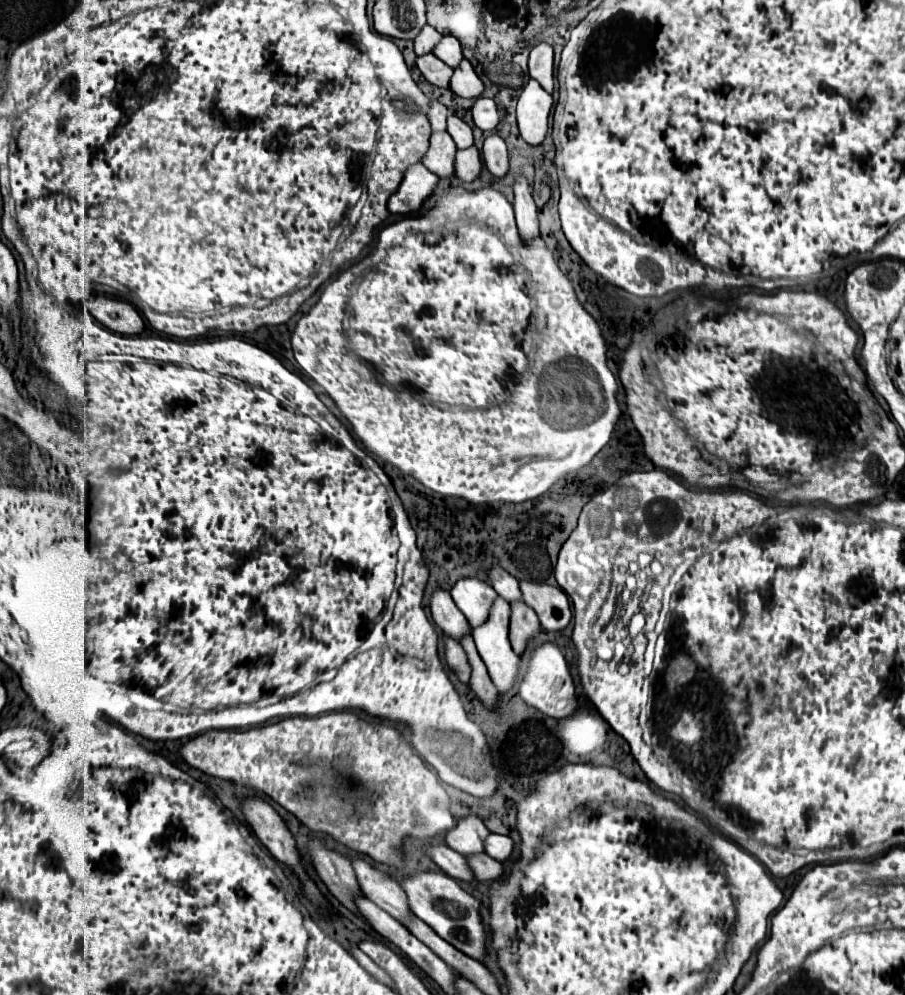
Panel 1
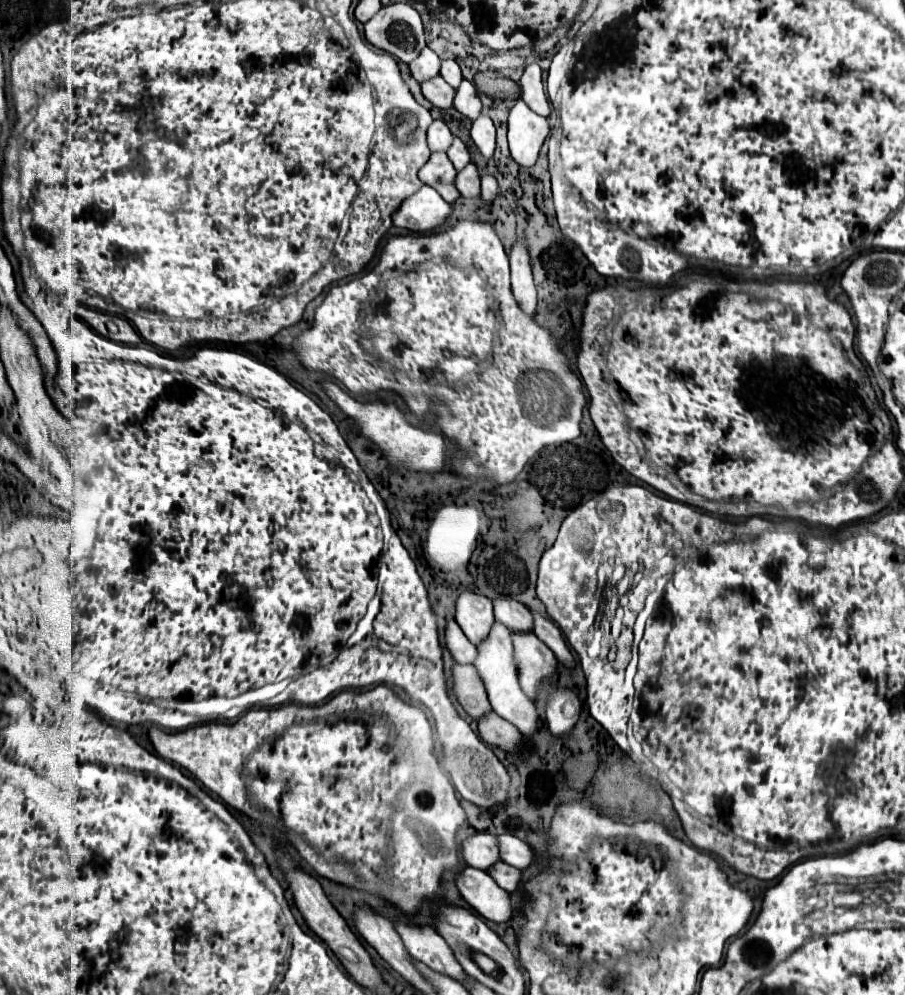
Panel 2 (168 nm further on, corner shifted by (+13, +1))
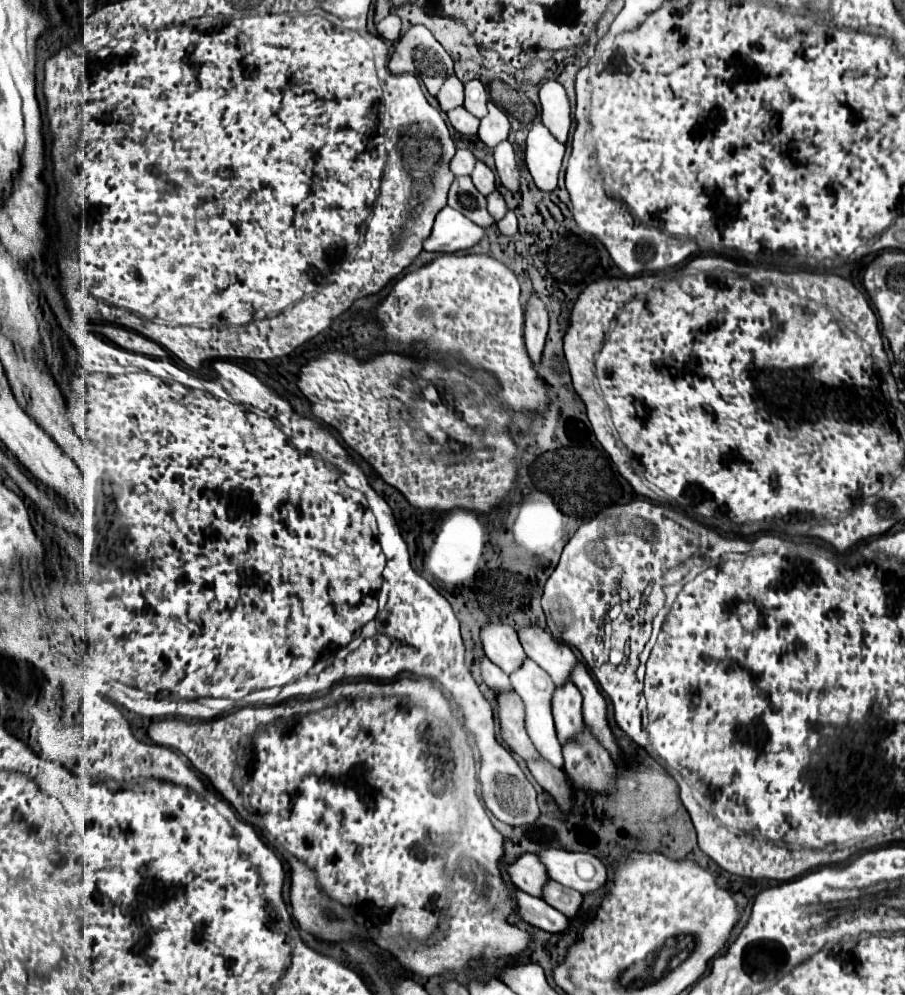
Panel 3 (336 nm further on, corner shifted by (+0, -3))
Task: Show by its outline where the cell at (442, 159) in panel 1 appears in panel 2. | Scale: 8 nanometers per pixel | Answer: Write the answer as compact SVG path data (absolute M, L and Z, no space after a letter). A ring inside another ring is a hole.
M432 153L418 175L426 185L434 187L448 203L454 203L460 197L460 193L454 187L456 169L446 153Z

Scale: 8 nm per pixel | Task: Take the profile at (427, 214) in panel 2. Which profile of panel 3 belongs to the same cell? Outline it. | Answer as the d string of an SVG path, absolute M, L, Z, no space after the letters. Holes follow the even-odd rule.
M445 207L437 215L433 231L423 247L429 253L457 253L475 247L483 239L485 231L479 225L459 215L459 211Z

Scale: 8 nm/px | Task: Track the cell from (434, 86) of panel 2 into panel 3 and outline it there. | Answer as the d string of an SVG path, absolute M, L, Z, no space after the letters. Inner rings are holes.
M465 107L449 111L447 119L453 125L453 129L457 133L461 133L463 137L467 137L467 139L473 139L477 135L477 131L479 131L479 119L473 117Z

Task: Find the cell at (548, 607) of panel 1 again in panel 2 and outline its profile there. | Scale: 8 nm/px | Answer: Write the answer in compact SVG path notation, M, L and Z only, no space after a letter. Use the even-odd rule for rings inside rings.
M530 611L532 613L532 619L534 619L534 633L540 641L544 641L552 651L554 655L562 661L562 665L568 665L570 669L574 667L574 659L566 647L566 641L560 633L560 629L556 627L556 623L548 617L548 615L542 615L538 611Z

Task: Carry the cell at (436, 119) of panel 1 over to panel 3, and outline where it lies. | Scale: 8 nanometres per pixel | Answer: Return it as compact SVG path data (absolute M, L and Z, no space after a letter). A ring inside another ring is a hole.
M457 149L457 155L453 157L449 167L455 175L471 175L471 171L475 169L475 163L477 159L469 149Z

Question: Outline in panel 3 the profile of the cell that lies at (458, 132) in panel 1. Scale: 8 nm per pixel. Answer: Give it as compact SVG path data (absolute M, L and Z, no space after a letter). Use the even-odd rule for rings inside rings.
M477 161L471 179L473 179L475 187L479 189L479 193L483 193L485 197L495 189L495 175L493 175L493 171L485 163L481 163L481 161Z

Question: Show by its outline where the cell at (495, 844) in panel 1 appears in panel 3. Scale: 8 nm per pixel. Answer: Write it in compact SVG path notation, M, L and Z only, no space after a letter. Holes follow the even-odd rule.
M543 849L537 853L553 881L579 893L593 893L607 883L605 863L591 853L571 853L563 849Z

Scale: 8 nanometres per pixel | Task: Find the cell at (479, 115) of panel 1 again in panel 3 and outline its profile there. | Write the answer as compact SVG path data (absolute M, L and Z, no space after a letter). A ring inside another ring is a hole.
M503 141L495 147L493 151L495 155L495 165L497 165L497 175L503 183L505 189L509 189L511 193L519 193L521 183L519 183L519 167L515 161L515 151L511 147L509 141Z

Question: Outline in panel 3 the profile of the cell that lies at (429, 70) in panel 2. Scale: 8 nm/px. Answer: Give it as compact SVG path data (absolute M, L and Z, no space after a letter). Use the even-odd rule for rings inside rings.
M451 75L451 77L445 79L445 83L443 83L443 87L441 87L439 95L437 95L437 101L439 101L441 109L445 113L449 113L451 109L463 105L463 97L465 97L463 95L463 83L455 75Z

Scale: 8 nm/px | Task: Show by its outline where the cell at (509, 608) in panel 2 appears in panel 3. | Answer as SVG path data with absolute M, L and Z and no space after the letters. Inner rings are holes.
M533 625L519 631L519 641L529 659L533 659L541 669L545 669L555 685L563 687L567 679L571 679L571 671L575 669L577 657L569 645L559 643L551 633Z

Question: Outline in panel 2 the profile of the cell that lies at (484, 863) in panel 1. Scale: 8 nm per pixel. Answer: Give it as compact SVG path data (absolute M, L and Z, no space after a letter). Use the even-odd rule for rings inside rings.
M496 863L486 873L506 891L516 891L520 887L520 869L516 867L510 867L506 863Z

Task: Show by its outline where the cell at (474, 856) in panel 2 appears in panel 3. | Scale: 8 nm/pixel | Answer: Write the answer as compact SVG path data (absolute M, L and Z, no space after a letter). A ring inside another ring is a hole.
M525 853L515 863L511 863L507 873L515 887L519 887L521 891L525 891L533 897L541 897L543 883L547 883L547 879L551 879L547 875L547 869L543 867L543 863L539 863L539 855L531 855L531 853Z

